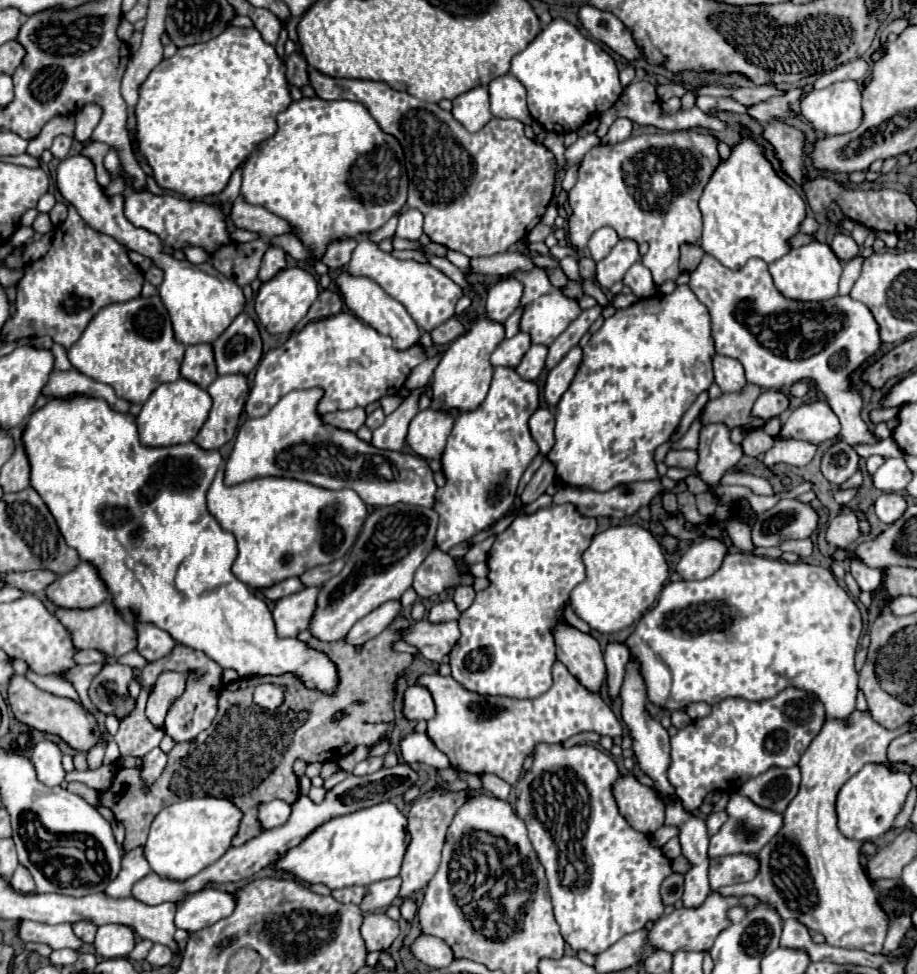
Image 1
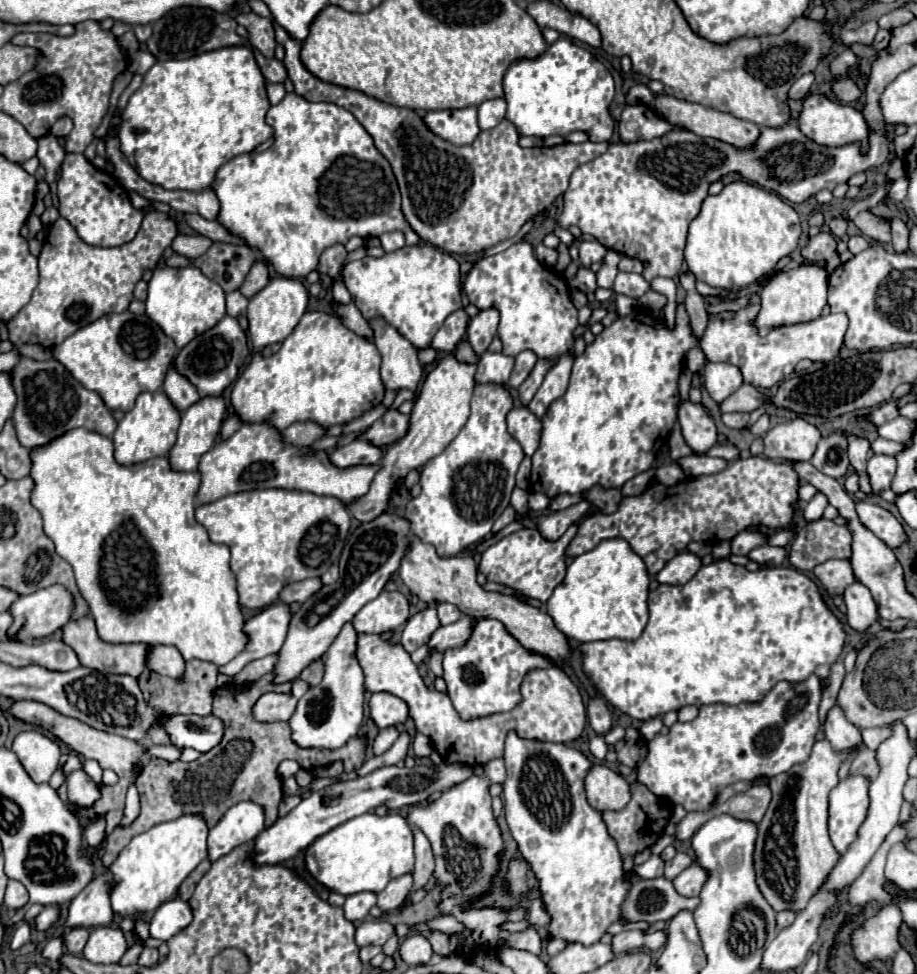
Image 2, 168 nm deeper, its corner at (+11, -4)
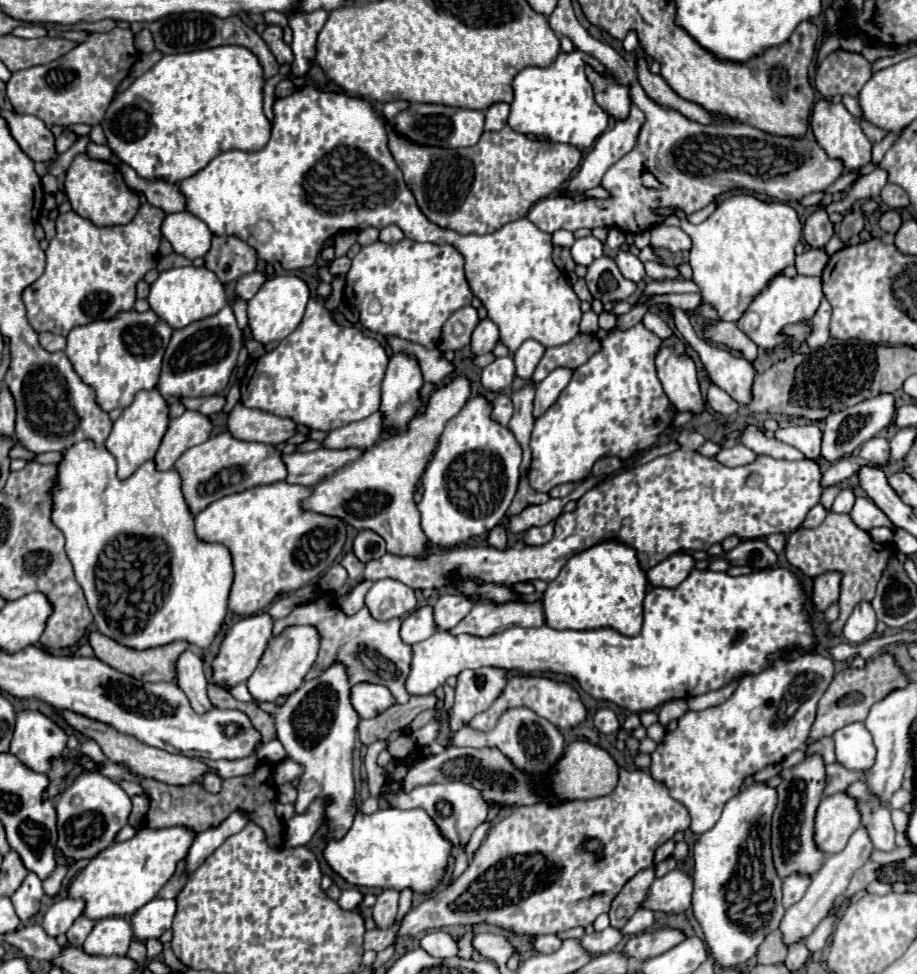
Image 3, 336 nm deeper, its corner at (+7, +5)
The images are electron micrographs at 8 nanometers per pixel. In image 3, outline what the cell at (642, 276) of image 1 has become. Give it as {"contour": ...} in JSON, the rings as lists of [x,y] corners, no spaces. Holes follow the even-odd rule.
{"contour":[[[617,250],[615,262],[617,262],[617,266],[619,266],[619,270],[621,270],[621,274],[623,274],[625,278],[629,278],[629,280],[633,280],[633,282],[641,282],[641,280],[645,278],[643,262],[641,262],[635,254],[631,254],[631,252],[627,252],[627,250]]]}

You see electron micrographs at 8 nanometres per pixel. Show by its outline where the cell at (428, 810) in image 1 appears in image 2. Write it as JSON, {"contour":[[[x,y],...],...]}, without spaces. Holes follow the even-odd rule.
{"contour":[[[405,873],[401,877],[395,877],[379,895],[377,895],[377,905],[383,909],[383,911],[395,911],[403,899],[409,895],[413,887],[413,873]]]}

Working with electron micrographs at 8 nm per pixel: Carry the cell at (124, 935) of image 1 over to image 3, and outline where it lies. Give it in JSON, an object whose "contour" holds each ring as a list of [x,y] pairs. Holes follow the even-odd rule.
{"contour":[[[125,918],[97,920],[83,950],[91,956],[125,956],[133,940],[133,930]]]}

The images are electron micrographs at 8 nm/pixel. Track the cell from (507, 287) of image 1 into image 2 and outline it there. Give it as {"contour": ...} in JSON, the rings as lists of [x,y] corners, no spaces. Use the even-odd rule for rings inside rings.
{"contour":[[[495,307],[481,309],[471,319],[469,329],[467,329],[467,339],[469,339],[469,343],[477,355],[487,351],[493,335],[497,333],[497,325],[499,325],[499,311]]]}

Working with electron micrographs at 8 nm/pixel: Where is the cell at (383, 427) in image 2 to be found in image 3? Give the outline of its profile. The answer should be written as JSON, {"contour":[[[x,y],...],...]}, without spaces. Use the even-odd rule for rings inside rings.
{"contour":[[[377,411],[361,421],[331,430],[321,442],[321,446],[331,450],[343,450],[343,448],[367,450],[381,438],[381,428],[383,433],[383,415]]]}

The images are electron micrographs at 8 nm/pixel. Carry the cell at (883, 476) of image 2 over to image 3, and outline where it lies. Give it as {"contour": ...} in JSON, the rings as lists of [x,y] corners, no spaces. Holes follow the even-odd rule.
{"contour":[[[875,436],[875,438],[867,440],[857,454],[863,460],[875,462],[875,464],[885,464],[889,458],[889,440],[885,436]]]}

